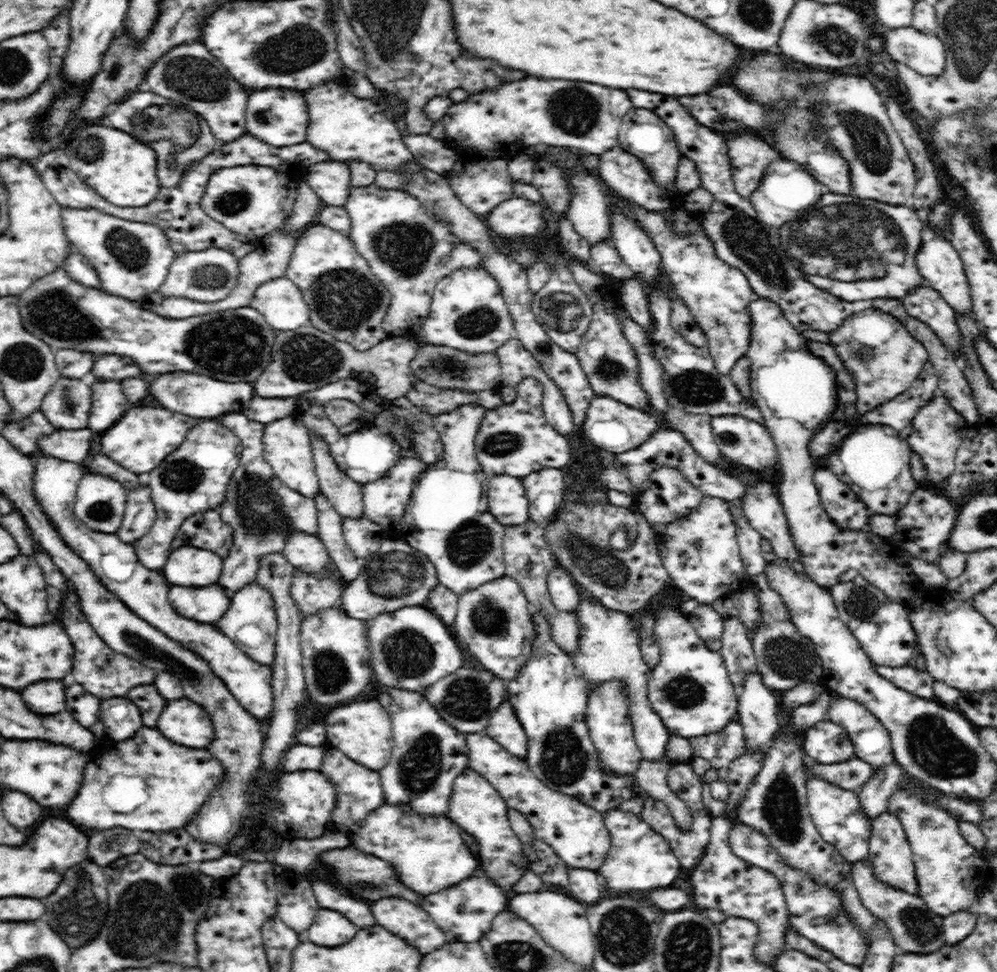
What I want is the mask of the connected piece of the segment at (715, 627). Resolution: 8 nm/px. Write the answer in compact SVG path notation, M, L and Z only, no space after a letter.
M700 603L687 619L694 625L698 636L706 641L706 646L714 652L720 652L722 648L723 618L710 604Z

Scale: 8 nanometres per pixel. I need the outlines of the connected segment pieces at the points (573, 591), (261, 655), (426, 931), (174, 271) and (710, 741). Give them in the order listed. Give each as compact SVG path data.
M556 568L548 580L548 592L552 604L562 612L574 613L580 608L580 586L563 568Z
M254 581L229 596L229 606L226 612L223 612L223 615L212 624L213 627L234 641L234 644L242 648L242 651L249 657L263 665L270 665L270 669L273 670L275 636L278 630L277 609L274 608L273 592Z
M398 896L380 898L372 902L372 914L378 924L402 936L425 954L442 948L447 942L443 930L416 903Z
M212 247L177 255L173 264L170 264L165 284L158 288L158 294L166 297L188 297L189 300L198 302L216 302L230 296L234 286L241 279L243 279L243 271L240 269L240 258L226 249Z
M738 720L730 721L720 732L688 739L693 757L706 758L711 766L726 768L734 758L748 752L743 726Z

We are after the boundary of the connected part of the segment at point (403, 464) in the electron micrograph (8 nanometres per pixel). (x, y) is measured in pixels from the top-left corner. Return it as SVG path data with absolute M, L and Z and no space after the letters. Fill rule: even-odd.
M404 455L382 478L361 486L364 517L383 528L399 529L409 503L415 480L426 470L427 464L416 456Z

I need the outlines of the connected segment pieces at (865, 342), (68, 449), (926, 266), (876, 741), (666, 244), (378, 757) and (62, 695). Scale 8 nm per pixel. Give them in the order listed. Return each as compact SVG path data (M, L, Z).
M870 310L866 314L858 312L858 316L848 318L842 327L826 334L829 334L828 343L854 376L860 414L892 400L898 392L906 392L929 362L925 345L911 336L905 324L890 313L878 310Z
M82 428L79 430L54 429L52 434L38 438L35 452L47 454L58 460L66 462L82 462L86 460L90 452L90 440L92 440L92 430Z
M936 234L932 236L932 240L922 242L922 246L919 246L915 254L915 263L926 284L941 293L956 315L973 312L964 264L958 251L954 249L954 244L950 244L950 240Z
M836 697L827 706L827 716L828 720L846 729L859 759L875 767L891 762L889 732L863 704Z
M616 202L624 212L641 224L654 240L654 245L661 256L660 268L667 277L669 284L674 287L674 292L681 296L687 308L694 313L695 320L703 332L707 334L710 342L707 345L710 355L715 363L718 373L729 375L732 368L740 358L747 356L750 344L750 313L747 304L757 296L752 292L748 279L737 268L731 267L718 258L714 241L706 234L675 234L671 226L671 212L669 210L647 211L636 204Z
M376 698L372 699L372 702L356 700L344 708L336 708L332 712L324 714L321 721L328 730L328 742L332 742L332 746L336 746L356 763L379 772L390 762L394 748L391 718L388 711Z
M62 679L34 681L20 692L32 712L52 715L66 710L66 687Z

